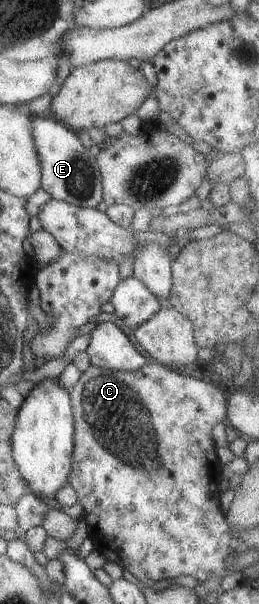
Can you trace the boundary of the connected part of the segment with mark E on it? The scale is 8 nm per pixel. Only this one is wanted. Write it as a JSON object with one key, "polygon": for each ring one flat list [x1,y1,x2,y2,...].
{"polygon":[[41,113,30,118,30,132,40,167,40,187,54,200,77,207,95,208,102,200,102,177,96,156,83,147,76,133,53,115]]}

